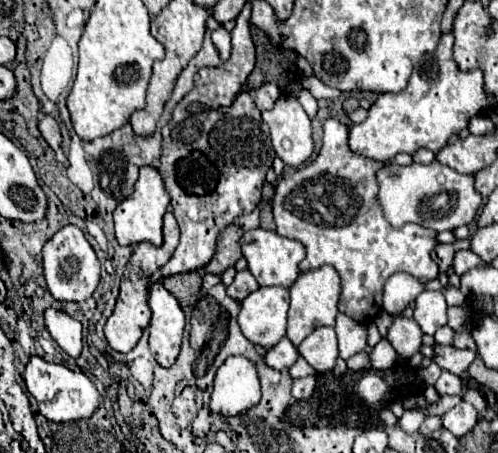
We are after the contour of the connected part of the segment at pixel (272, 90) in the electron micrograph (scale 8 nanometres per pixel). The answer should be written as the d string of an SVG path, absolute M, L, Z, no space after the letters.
M262 84L262 86L256 90L256 98L254 98L256 108L258 108L260 112L270 110L270 108L274 106L274 102L278 100L278 96L280 96L280 90L278 90L276 84Z

